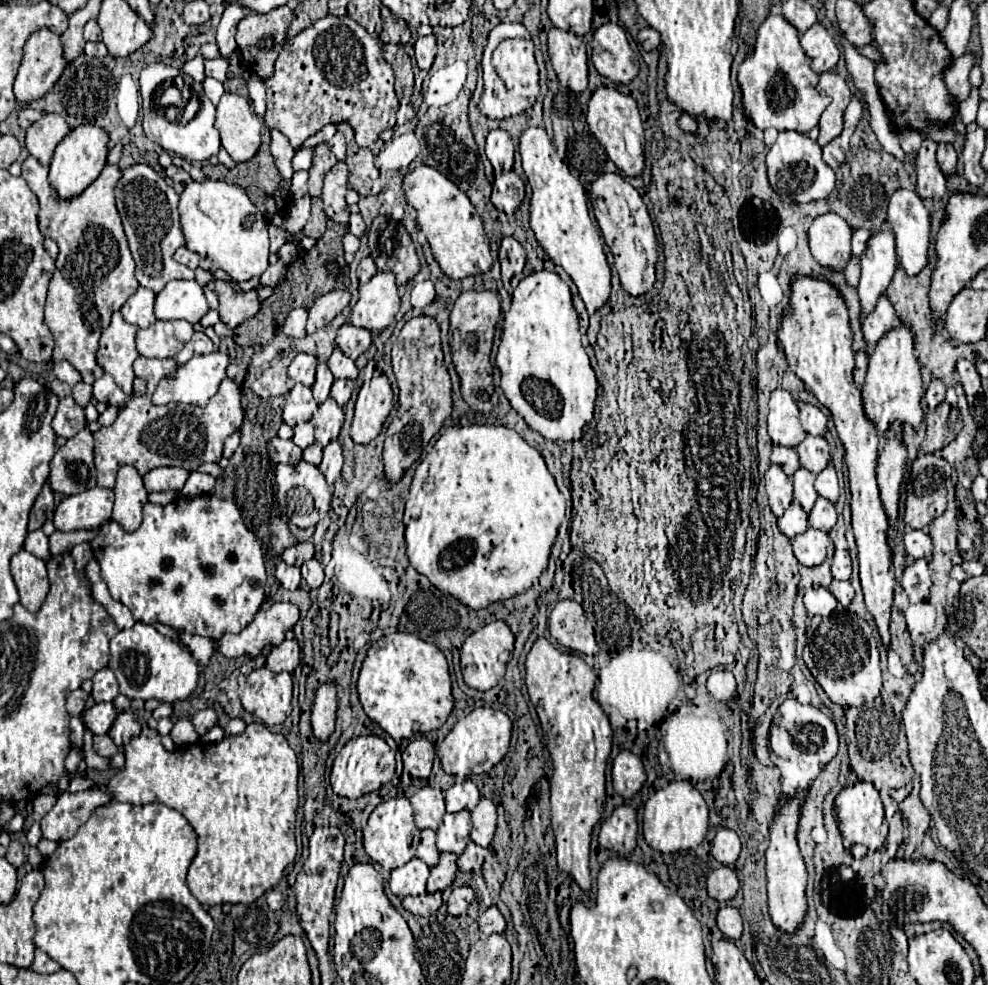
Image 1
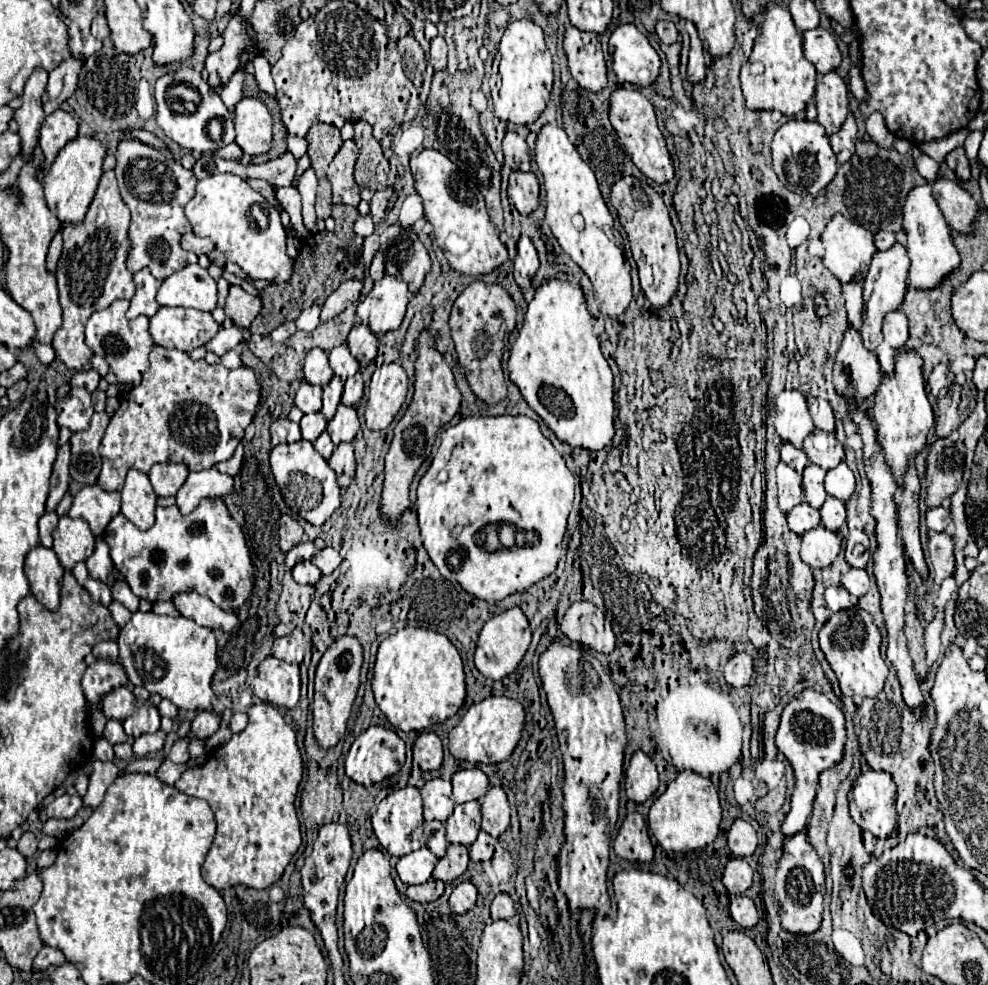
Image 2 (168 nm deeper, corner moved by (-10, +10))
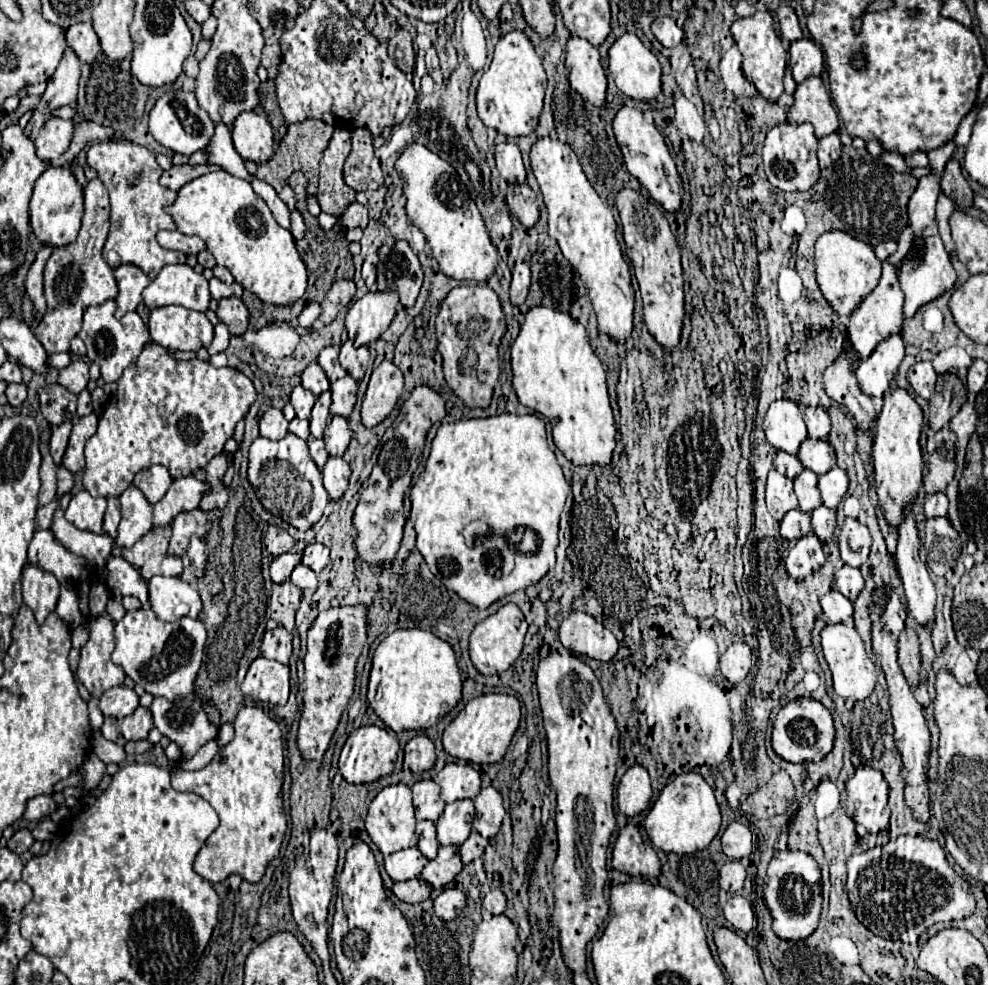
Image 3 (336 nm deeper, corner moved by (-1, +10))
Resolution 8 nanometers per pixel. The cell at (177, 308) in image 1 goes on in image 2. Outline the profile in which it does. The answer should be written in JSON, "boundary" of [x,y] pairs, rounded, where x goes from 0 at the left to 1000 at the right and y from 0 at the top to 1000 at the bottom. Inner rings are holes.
{"boundary":[[[191,268],[165,284],[159,309],[216,317],[220,311],[220,286],[201,268]]]}

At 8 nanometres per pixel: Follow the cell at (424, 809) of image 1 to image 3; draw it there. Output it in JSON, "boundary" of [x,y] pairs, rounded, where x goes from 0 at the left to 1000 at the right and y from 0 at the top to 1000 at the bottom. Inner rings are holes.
{"boundary":[[[425,792],[417,798],[419,804],[419,820],[421,820],[421,830],[423,832],[437,832],[441,835],[443,828],[447,826],[449,814],[445,810],[445,800],[439,792]]]}

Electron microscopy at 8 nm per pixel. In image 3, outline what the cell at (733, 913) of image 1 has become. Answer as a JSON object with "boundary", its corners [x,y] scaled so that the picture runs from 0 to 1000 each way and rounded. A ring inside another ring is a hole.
{"boundary":[[[741,910],[735,920],[733,920],[733,930],[735,934],[751,946],[759,946],[765,940],[765,930],[759,920],[759,916],[751,910]]]}

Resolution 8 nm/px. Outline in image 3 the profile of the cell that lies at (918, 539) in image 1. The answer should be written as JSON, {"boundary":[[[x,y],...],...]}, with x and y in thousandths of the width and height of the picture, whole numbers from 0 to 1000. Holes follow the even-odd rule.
{"boundary":[[[947,499],[945,504],[939,504],[935,510],[935,522],[937,526],[953,526],[960,518],[960,506],[955,499]]]}

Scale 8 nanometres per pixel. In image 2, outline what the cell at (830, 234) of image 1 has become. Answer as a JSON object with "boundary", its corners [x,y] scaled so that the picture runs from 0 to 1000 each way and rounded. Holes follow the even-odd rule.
{"boundary":[[[847,217],[835,231],[835,236],[831,238],[831,244],[835,248],[835,260],[833,260],[833,268],[843,276],[843,280],[851,286],[851,288],[857,288],[861,284],[873,284],[873,280],[878,280],[878,272],[882,268],[882,260],[886,260],[888,252],[884,248],[884,238],[857,223],[855,219]]]}

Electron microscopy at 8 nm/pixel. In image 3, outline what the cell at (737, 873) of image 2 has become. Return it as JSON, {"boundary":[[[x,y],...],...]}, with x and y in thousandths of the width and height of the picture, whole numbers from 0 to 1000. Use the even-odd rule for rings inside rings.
{"boundary":[[[737,873],[729,883],[729,902],[735,906],[747,906],[753,899],[755,883],[747,873]]]}

